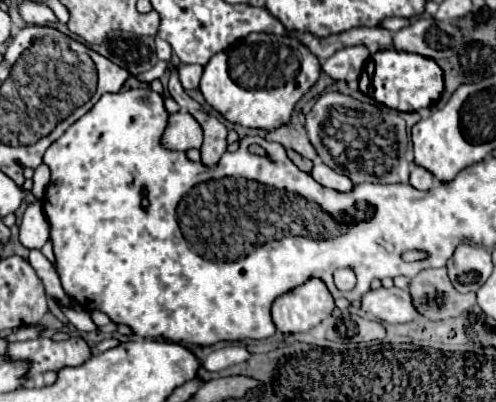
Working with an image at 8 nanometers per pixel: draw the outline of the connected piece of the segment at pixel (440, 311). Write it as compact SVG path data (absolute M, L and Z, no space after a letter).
M446 267L420 271L410 283L410 295L420 315L430 321L456 317L476 303L474 293L462 295L452 287Z

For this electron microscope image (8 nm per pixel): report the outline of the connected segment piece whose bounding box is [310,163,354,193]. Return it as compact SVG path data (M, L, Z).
M316 163L310 175L312 175L320 185L324 185L324 187L328 187L328 189L334 189L334 191L346 193L346 191L352 191L352 189L354 189L354 183L352 183L346 175L334 173L334 171L332 171L328 165L324 165L324 163Z

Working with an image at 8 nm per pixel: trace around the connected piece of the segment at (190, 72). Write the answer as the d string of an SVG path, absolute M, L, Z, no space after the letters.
M182 65L178 71L180 71L182 87L184 87L186 91L190 91L190 89L198 89L198 85L200 85L200 77L202 77L202 71L204 71L202 65Z

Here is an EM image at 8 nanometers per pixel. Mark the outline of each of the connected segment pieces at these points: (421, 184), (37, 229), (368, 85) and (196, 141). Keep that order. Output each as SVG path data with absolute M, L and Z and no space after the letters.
M416 163L410 165L410 185L416 189L432 189L438 181L434 179L434 175L430 175L430 171L426 171L424 167L418 167Z
M38 201L28 205L20 223L20 243L28 249L42 249L42 245L48 241L48 233L50 227L42 205Z
M386 49L370 57L370 71L364 69L360 75L360 89L372 95L378 103L396 111L418 111L422 107L434 107L444 89L442 69L432 59L422 59L422 55L410 55L406 51Z
M178 111L168 117L166 131L162 135L162 147L172 151L198 149L202 145L202 129L188 111Z

